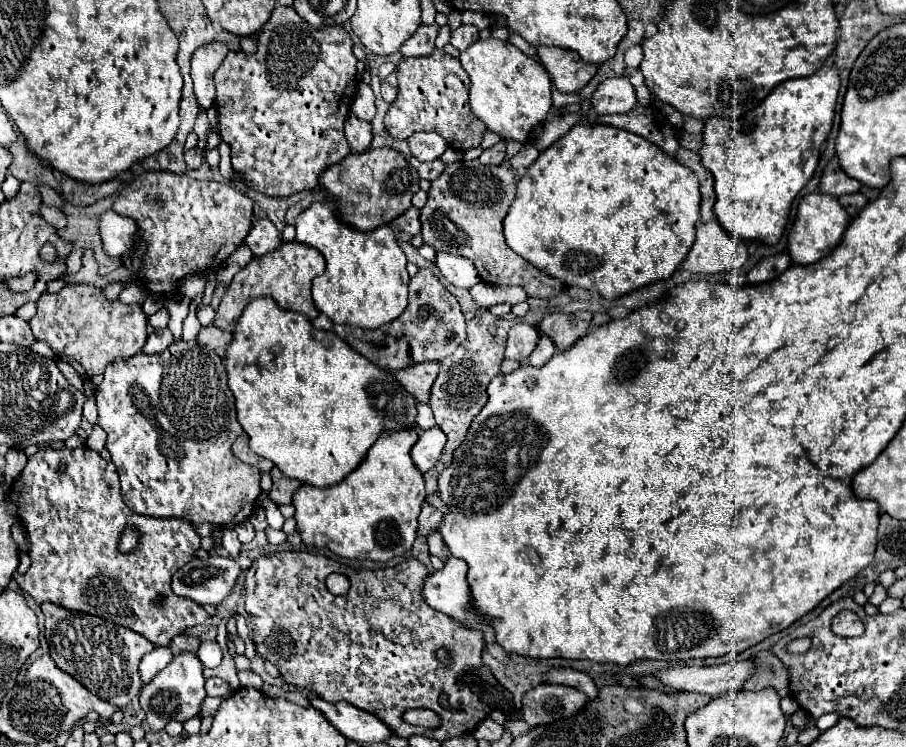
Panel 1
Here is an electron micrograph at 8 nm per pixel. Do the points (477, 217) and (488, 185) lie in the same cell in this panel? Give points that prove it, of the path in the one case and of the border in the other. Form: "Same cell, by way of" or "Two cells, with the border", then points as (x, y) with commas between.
Same cell, by way of (481, 201)

